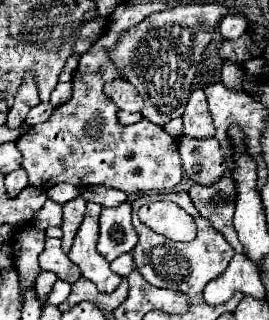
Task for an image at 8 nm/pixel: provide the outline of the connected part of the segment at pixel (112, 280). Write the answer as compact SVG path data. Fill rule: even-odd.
M87 203L87 213L85 213L85 219L83 219L79 231L77 231L69 259L81 269L85 279L89 279L97 285L97 289L101 293L113 293L113 289L119 287L121 277L109 269L109 261L105 257L101 257L95 249L97 237L99 237L101 209L103 207L97 203Z

